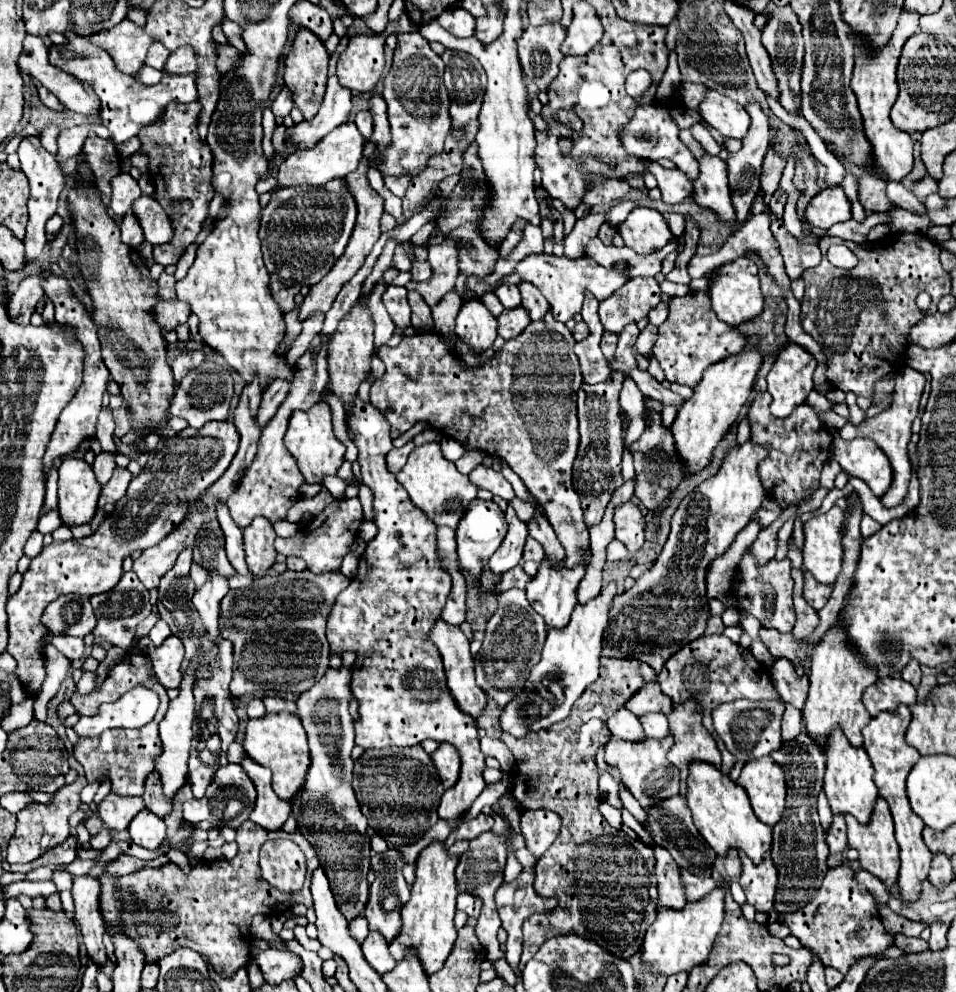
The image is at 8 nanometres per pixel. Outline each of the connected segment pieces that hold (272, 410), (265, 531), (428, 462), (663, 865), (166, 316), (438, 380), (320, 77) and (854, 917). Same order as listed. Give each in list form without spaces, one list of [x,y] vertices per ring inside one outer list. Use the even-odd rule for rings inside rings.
[[[272,382],[272,386],[266,390],[264,398],[262,398],[262,406],[258,412],[258,424],[260,428],[266,426],[266,422],[276,414],[278,406],[284,402],[286,394],[288,394],[290,382]]]
[[[254,518],[244,530],[246,564],[254,576],[264,576],[276,560],[276,532],[266,518]]]
[[[426,442],[422,446],[416,446],[408,456],[406,466],[396,474],[396,480],[406,488],[412,504],[420,508],[434,524],[444,524],[450,528],[456,528],[458,520],[466,512],[466,506],[476,498],[478,492],[468,476],[460,474],[456,464],[442,456],[438,442]]]
[[[654,846],[656,856],[656,880],[658,880],[658,906],[660,908],[682,908],[686,904],[686,888],[682,884],[680,866],[674,862],[670,852]]]
[[[168,300],[168,302],[158,302],[156,304],[156,308],[152,310],[152,318],[162,328],[162,334],[166,336],[170,330],[184,324],[188,320],[190,312],[192,310],[190,310],[190,306],[186,302]]]
[[[550,310],[544,314],[542,320],[530,322],[530,326],[526,326],[526,330],[524,330],[518,338],[508,340],[500,352],[496,352],[490,360],[486,360],[486,362],[480,364],[480,366],[464,366],[462,360],[450,352],[450,348],[446,346],[446,342],[444,342],[444,338],[442,338],[440,334],[436,334],[436,332],[418,332],[418,334],[414,334],[414,336],[404,336],[402,342],[400,342],[398,346],[394,346],[394,348],[392,348],[392,346],[386,346],[386,344],[380,346],[380,348],[376,348],[376,356],[378,356],[378,358],[384,362],[384,366],[386,366],[386,374],[384,374],[378,382],[374,382],[374,384],[370,386],[370,402],[372,402],[374,406],[378,406],[378,410],[382,410],[382,414],[386,414],[386,420],[388,420],[390,426],[392,426],[392,432],[390,432],[392,438],[398,438],[400,434],[404,434],[406,430],[410,430],[416,422],[426,422],[426,424],[438,428],[442,434],[446,434],[446,436],[456,438],[458,442],[462,442],[466,450],[470,450],[470,448],[480,448],[480,450],[484,450],[484,452],[490,454],[490,456],[496,454],[498,458],[506,460],[506,462],[510,464],[510,468],[522,478],[522,482],[526,484],[526,488],[530,490],[530,494],[532,494],[534,498],[538,498],[538,504],[544,508],[544,512],[546,512],[546,516],[548,516],[548,520],[550,520],[550,524],[552,524],[552,528],[554,528],[558,540],[562,542],[562,546],[564,546],[564,550],[566,550],[566,566],[570,566],[570,568],[572,568],[574,564],[582,562],[582,556],[584,556],[582,550],[586,550],[586,546],[588,546],[588,544],[586,544],[586,542],[588,542],[588,528],[586,528],[586,524],[584,524],[584,520],[582,520],[580,496],[578,496],[578,492],[576,492],[574,486],[572,486],[572,464],[574,464],[574,458],[576,458],[576,452],[578,452],[578,442],[580,442],[580,434],[578,434],[578,416],[576,416],[576,400],[574,400],[574,398],[576,398],[578,388],[582,386],[582,372],[580,372],[578,356],[574,354],[574,344],[576,344],[576,340],[574,340],[574,336],[572,336],[572,332],[566,328],[566,324],[556,322]]]
[[[300,28],[294,36],[292,48],[286,56],[286,68],[284,68],[284,84],[292,92],[296,108],[304,114],[304,120],[312,120],[318,114],[318,108],[322,104],[324,92],[326,92],[326,76],[328,76],[328,52],[324,48],[324,42],[318,40],[318,36],[306,28]]]
[[[848,866],[830,868],[822,886],[817,890],[817,898],[811,899],[796,912],[778,914],[778,922],[786,924],[790,928],[790,934],[794,934],[802,942],[802,946],[816,952],[824,966],[832,966],[842,974],[848,972],[856,958],[878,954],[884,948],[892,946],[892,936],[882,924],[872,894],[866,890],[866,886],[856,884],[852,876],[854,872]]]

